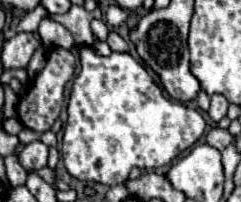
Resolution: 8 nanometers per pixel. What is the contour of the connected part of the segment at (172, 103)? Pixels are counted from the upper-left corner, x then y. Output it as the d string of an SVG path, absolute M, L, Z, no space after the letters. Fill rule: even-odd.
M80 48L80 74L74 80L70 102L68 102L68 124L62 138L62 160L66 170L84 182L100 182L106 186L124 184L134 166L140 170L154 170L170 164L176 156L188 150L204 134L206 122L200 112L182 102L164 96L160 86L152 80L142 64L138 64L130 54L112 52L102 58L96 56L92 48Z

